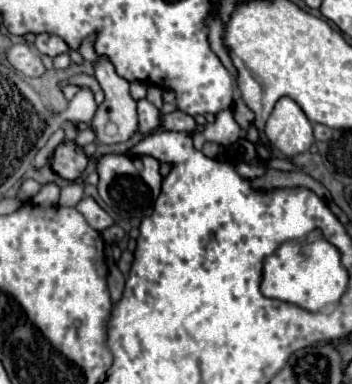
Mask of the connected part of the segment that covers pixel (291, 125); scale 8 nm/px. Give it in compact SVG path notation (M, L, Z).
M282 97L266 121L266 137L286 157L304 153L314 143L312 125L304 111L290 97Z

